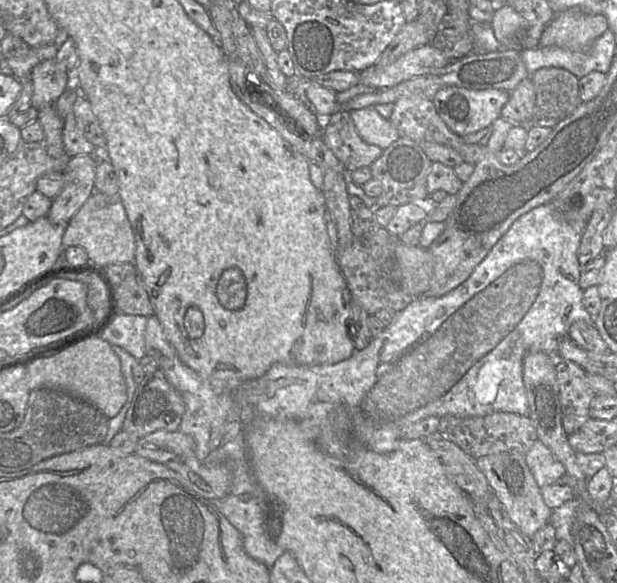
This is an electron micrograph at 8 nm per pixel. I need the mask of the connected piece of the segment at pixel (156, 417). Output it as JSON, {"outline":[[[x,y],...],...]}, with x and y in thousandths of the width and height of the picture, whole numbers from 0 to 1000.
{"outline":[[[256,633],[248,643],[238,643],[224,660],[196,738],[219,744],[225,751],[254,738],[282,741],[290,734],[298,705],[300,691],[295,679]]]}

